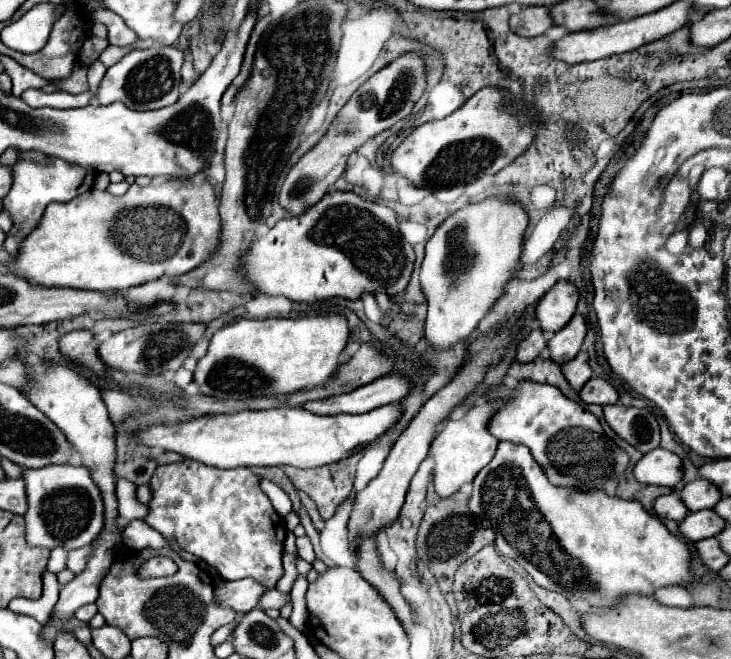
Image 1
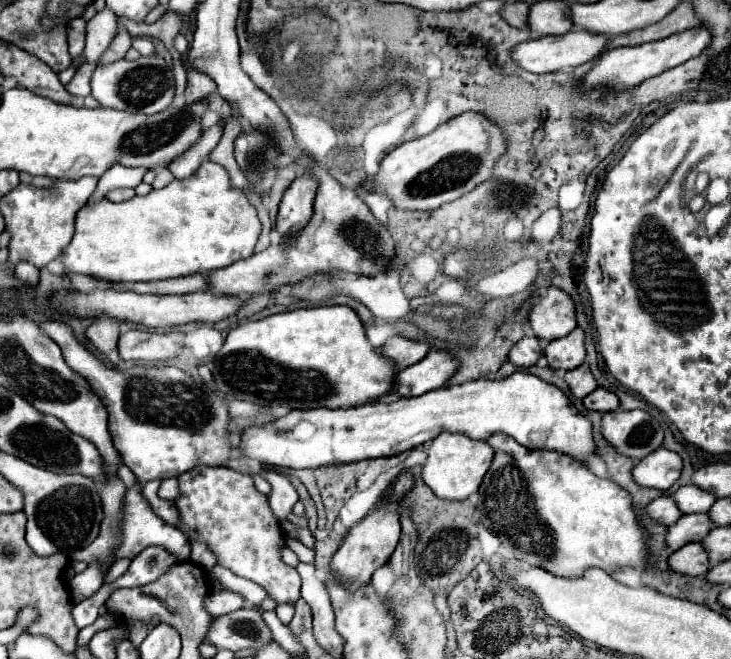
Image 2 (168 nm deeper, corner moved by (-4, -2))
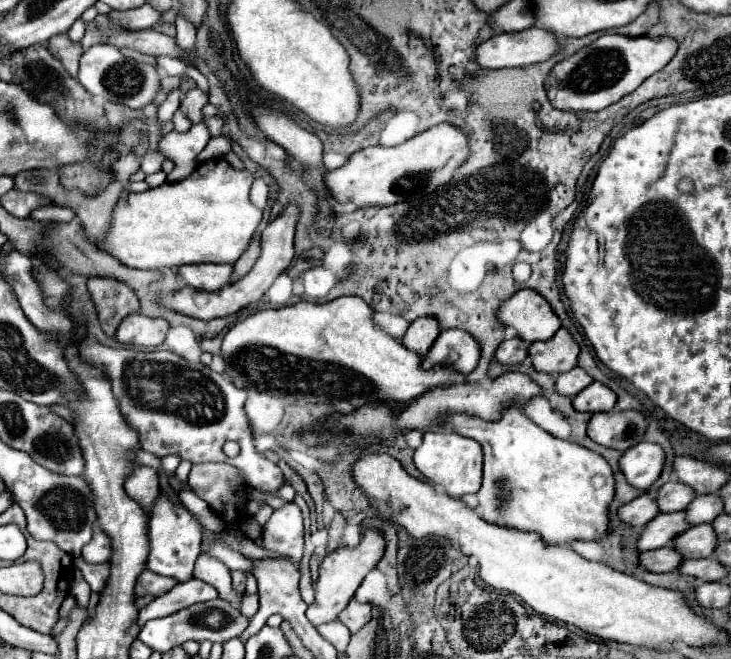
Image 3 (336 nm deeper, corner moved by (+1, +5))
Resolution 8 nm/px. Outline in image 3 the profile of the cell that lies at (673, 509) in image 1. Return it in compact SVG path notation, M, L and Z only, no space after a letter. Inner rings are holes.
M644 493L642 497L636 497L634 501L622 505L618 509L618 517L622 523L632 527L642 527L648 521L652 521L658 515L658 507L654 505L654 495Z

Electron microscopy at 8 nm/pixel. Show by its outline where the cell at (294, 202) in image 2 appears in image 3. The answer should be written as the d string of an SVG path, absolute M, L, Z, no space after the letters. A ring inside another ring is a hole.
M284 205L284 213L262 231L262 241L260 241L262 253L260 253L258 261L254 263L254 267L250 269L250 273L242 281L238 281L234 285L226 285L220 291L212 291L212 293L190 289L190 287L184 287L176 293L164 293L164 295L160 295L162 305L166 305L172 311L178 311L178 313L208 321L208 319L232 315L238 309L258 301L270 289L276 275L290 267L290 261L294 257L294 227L296 227L296 221L298 221L298 207L296 205Z

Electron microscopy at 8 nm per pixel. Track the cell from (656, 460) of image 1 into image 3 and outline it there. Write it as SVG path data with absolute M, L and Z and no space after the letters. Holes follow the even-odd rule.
M640 441L622 453L618 467L632 487L644 491L654 483L654 479L660 477L664 467L664 451L656 443Z

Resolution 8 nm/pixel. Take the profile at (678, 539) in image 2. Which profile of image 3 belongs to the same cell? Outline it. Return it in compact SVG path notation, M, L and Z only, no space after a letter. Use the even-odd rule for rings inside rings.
M678 511L678 513L660 513L656 515L640 533L638 541L636 541L636 549L638 551L650 551L650 549L658 549L658 547L666 547L674 537L682 535L682 531L686 531L686 513Z

